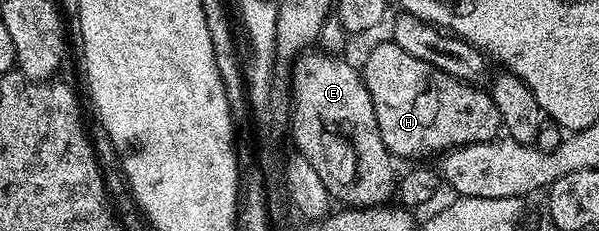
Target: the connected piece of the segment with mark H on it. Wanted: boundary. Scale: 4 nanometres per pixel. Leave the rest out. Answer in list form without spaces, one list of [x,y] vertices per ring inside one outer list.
[[[388,40],[370,52],[365,70],[363,66],[365,87],[373,97],[378,132],[390,154],[397,158],[425,160],[428,154],[441,156],[459,146],[494,141],[503,123],[492,93],[488,89],[476,90],[436,70],[423,59]]]

